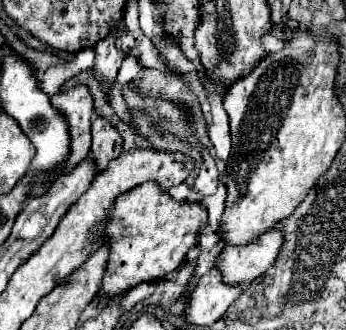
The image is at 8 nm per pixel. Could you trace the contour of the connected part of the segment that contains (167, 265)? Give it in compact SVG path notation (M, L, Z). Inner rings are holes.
M142 183L140 187L126 191L116 199L112 219L104 229L104 235L112 243L112 251L98 295L114 297L138 283L164 279L184 263L188 249L198 245L200 227L206 223L208 211L202 203L176 201L168 191L156 187L156 183Z

